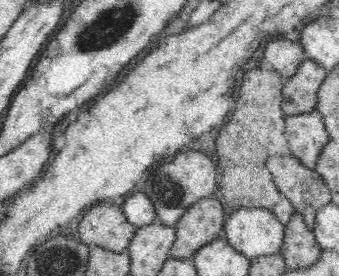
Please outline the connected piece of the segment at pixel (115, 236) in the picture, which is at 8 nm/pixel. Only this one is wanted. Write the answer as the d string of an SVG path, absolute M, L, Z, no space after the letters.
M100 203L89 207L80 217L79 239L86 245L100 245L113 252L125 253L138 228L123 213L122 207Z

